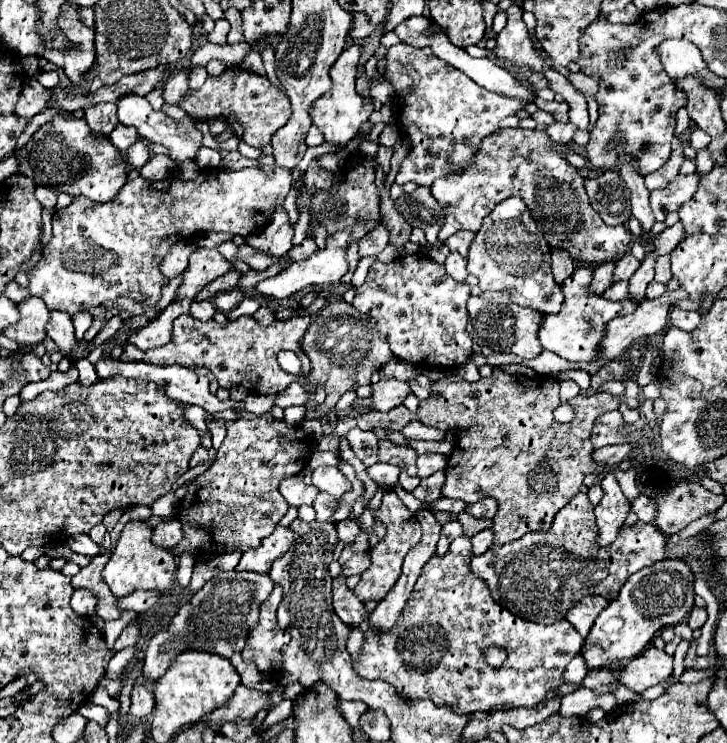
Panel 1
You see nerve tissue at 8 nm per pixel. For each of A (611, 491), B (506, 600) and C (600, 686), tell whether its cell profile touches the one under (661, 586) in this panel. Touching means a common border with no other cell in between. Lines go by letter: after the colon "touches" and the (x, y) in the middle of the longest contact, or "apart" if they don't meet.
A: apart
B: touches (632, 574)
C: touches (598, 669)

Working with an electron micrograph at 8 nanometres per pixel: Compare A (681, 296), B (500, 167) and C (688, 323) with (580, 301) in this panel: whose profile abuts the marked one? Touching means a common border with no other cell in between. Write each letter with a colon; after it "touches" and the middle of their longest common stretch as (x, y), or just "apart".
A: touches (607, 325)
B: touches (586, 263)
C: apart

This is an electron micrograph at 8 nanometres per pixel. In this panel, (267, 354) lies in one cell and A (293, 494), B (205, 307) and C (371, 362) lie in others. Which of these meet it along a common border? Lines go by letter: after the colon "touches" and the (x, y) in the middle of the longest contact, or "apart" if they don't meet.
A: apart
B: touches (197, 318)
C: touches (304, 352)

